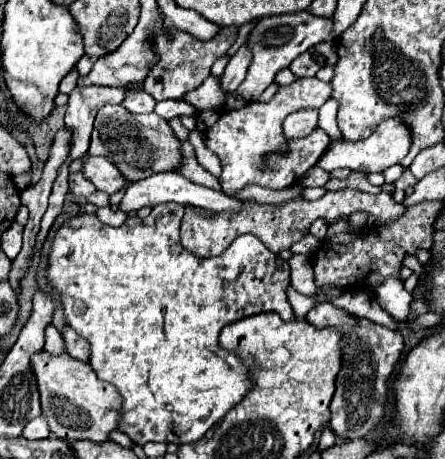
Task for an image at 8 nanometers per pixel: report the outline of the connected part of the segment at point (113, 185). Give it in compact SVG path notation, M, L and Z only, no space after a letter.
M89 156L83 166L83 172L95 184L97 190L101 190L109 196L119 192L127 184L127 180L121 176L121 172L109 160L105 160L101 156Z

